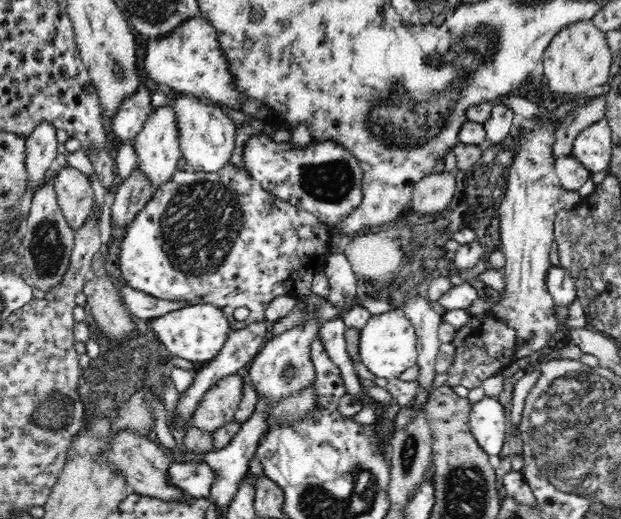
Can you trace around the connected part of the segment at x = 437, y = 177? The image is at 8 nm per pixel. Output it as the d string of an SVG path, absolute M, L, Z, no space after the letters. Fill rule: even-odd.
M433 169L426 175L413 187L411 204L413 210L421 214L428 214L428 212L436 214L438 210L444 210L452 202L457 176L445 169L441 172Z

